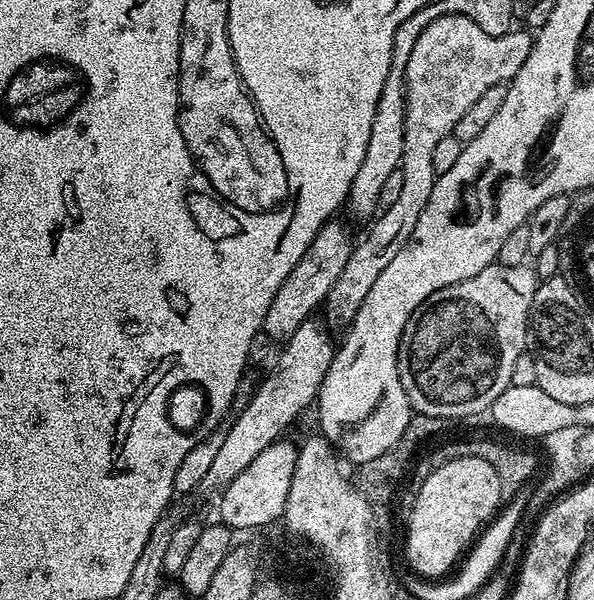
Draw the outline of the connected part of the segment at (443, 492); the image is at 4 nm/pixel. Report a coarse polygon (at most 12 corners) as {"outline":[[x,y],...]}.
{"outline":[[489,462],[442,466],[410,505],[408,560],[451,573],[501,504]]}

